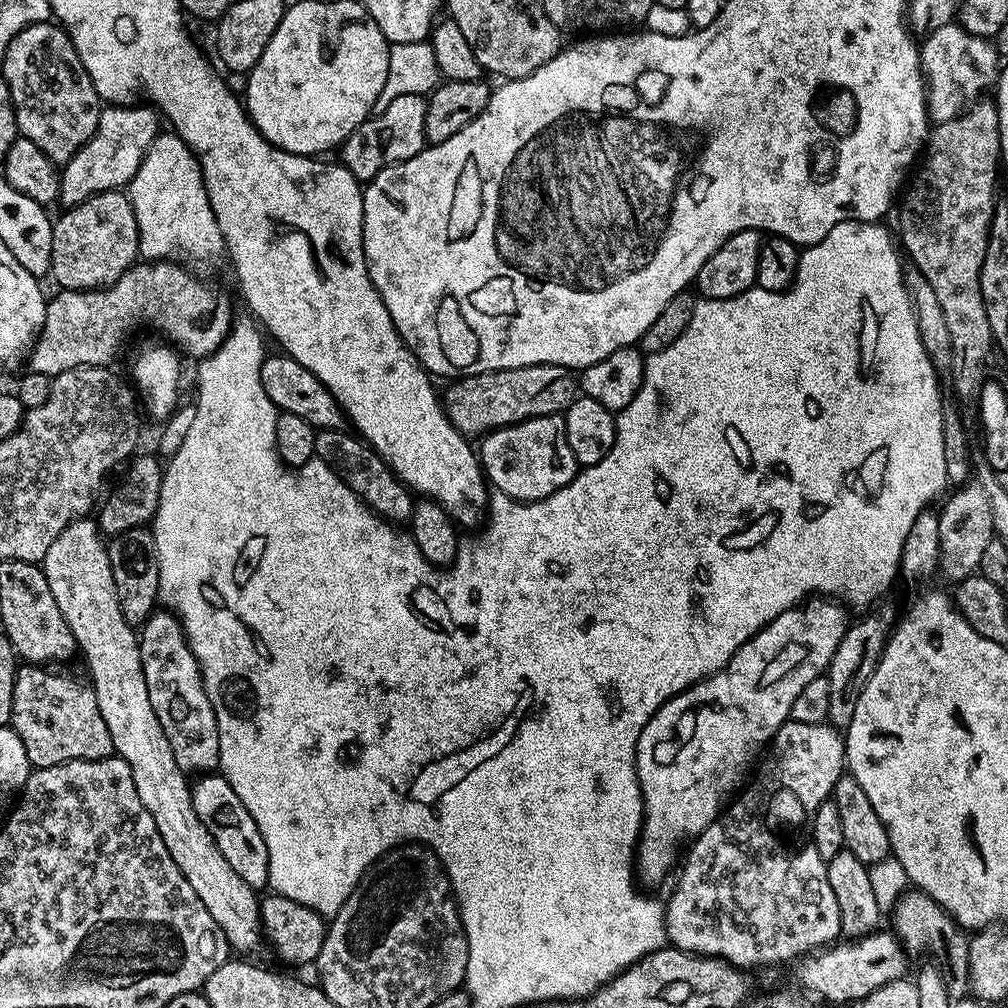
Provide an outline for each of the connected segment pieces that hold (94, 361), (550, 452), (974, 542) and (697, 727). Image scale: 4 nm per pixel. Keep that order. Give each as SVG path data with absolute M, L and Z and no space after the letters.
M166 260L137 262L118 278L118 282L107 288L89 288L88 291L66 288L57 291L57 296L47 301L48 309L44 319L44 331L30 353L31 371L47 376L57 376L75 368L106 368L120 352L128 332L139 324L149 324L161 332L165 341L171 342L185 357L203 358L220 349L220 343L228 337L234 323L232 304L224 292L216 288L203 288L201 281L187 268Z
M563 415L535 416L521 424L507 424L489 432L479 441L478 455L487 483L511 500L546 498L566 487L578 471L574 450L570 450L566 438Z
M969 482L959 485L955 489L956 492L952 497L949 495L943 501L944 509L939 509L938 515L938 538L940 539L940 562L939 571L945 572L952 579L952 582L965 580L967 576L973 575L979 569L982 562L982 553L985 552L986 546L990 546L990 542L996 536L994 530L994 514L990 514L990 498L986 498L986 490L977 482Z
M809 598L803 604L786 610L782 614L778 614L778 618L770 621L761 632L750 637L734 653L726 667L719 668L712 676L707 676L705 680L700 680L697 684L693 684L691 688L687 688L686 691L673 696L671 700L667 700L656 711L654 718L650 718L650 722L646 722L646 726L638 738L638 746L636 747L636 773L638 774L640 789L644 795L644 822L640 829L640 843L636 846L634 868L641 881L644 879L648 884L662 883L667 878L668 871L672 868L672 863L676 860L676 851L679 850L680 843L683 840L685 842L691 841L693 838L699 836L701 832L705 832L720 817L721 812L724 811L729 801L741 791L742 785L749 779L754 765L761 759L765 749L769 747L772 737L776 735L776 731L790 719L790 706L794 706L794 698L798 698L798 693L813 678L818 678L827 673L828 663L832 660L834 650L838 650L838 642L843 638L844 632L848 629L850 623L850 617L844 611L846 611L845 605L837 602L835 599Z

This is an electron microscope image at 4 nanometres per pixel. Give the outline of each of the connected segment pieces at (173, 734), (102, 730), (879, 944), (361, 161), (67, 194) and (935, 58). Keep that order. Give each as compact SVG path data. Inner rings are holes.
M157 610L152 617L139 629L138 639L140 641L140 657L142 658L142 670L146 674L146 691L150 693L150 706L154 706L154 714L158 714L158 722L162 722L162 730L170 742L170 750L174 750L174 762L178 762L180 769L186 774L208 774L220 763L220 747L218 746L218 722L212 709L210 698L204 689L204 679L200 677L200 663L194 658L194 654L188 645L188 639L184 637L184 628L180 625L180 617L168 610Z
M20 666L16 670L10 726L26 746L26 758L33 769L58 766L71 760L104 760L113 755L110 730L102 722L98 698L91 683L51 672L48 666Z
M877 930L869 936L844 938L809 952L795 961L794 968L799 987L805 993L821 996L832 1004L852 1004L855 1000L863 1002L878 986L886 986L886 982L905 979L908 963L910 957L895 935L888 930Z
M402 94L402 98L394 98L386 110L376 112L363 120L351 134L344 139L339 149L339 159L345 168L354 174L354 178L367 182L376 177L382 169L391 164L406 162L414 158L414 154L426 147L426 110L428 102L418 94Z
M108 106L101 111L95 134L63 165L58 176L59 203L65 209L86 202L94 194L114 192L132 183L146 150L161 131L162 120L151 107ZM161 124L161 125L160 125Z
M959 22L932 28L923 40L919 45L920 67L924 69L928 114L936 124L941 124L959 116L977 97L987 93L984 92L987 88L989 91L996 84L1002 60L991 39L968 33Z

